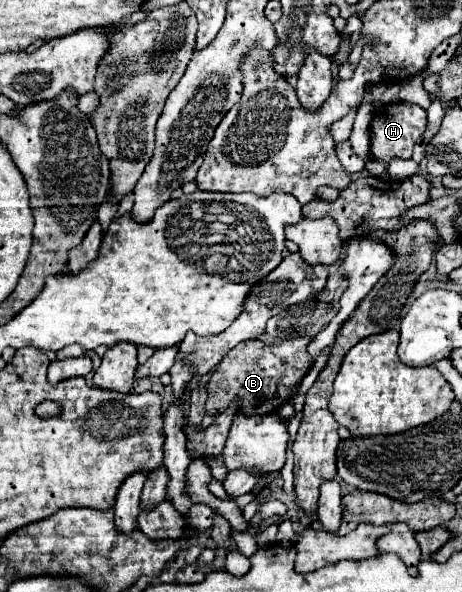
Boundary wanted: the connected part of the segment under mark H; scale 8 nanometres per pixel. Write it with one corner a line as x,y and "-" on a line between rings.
390,103
380,105
374,109
372,121
370,121
370,157
374,161
390,163
394,157
410,159
414,143
422,137
426,129
426,111
412,103

